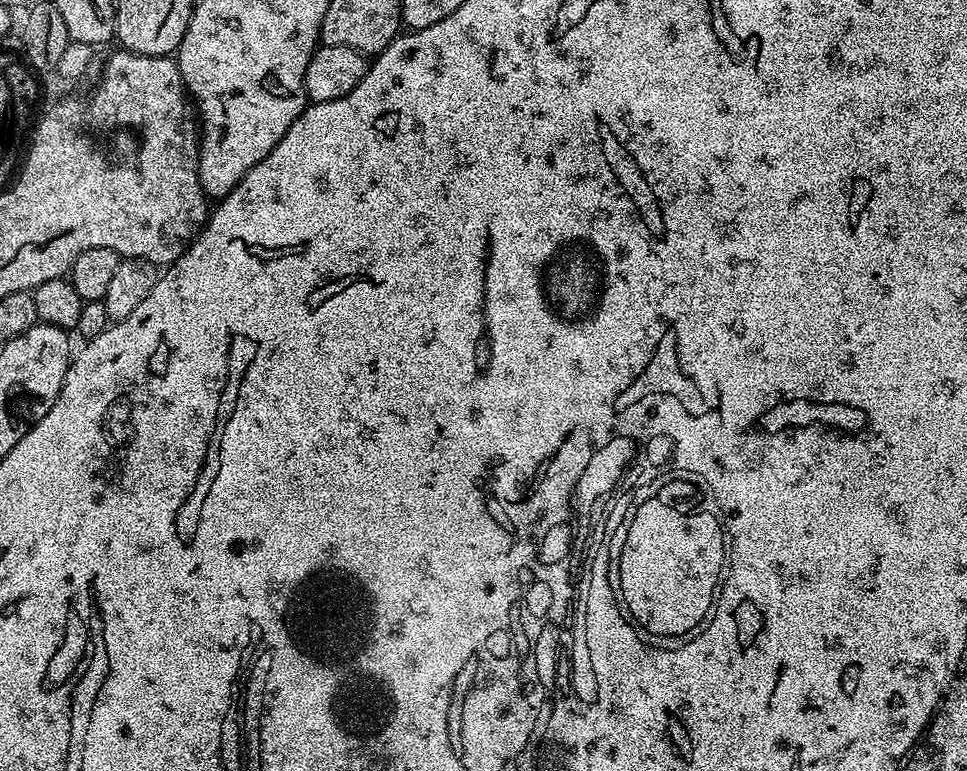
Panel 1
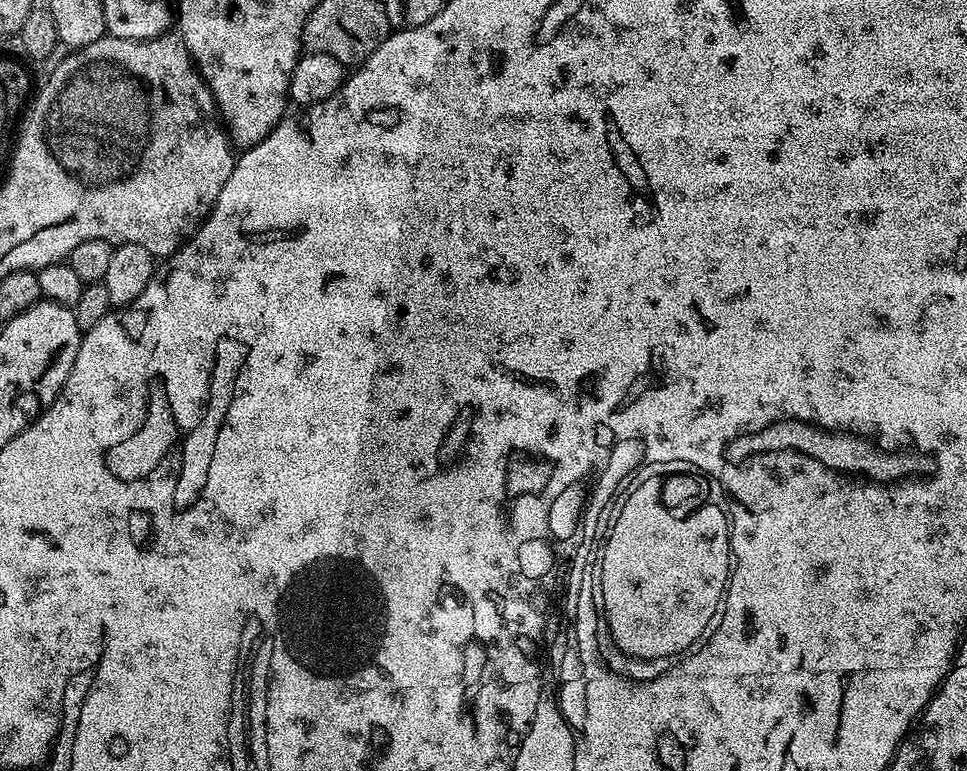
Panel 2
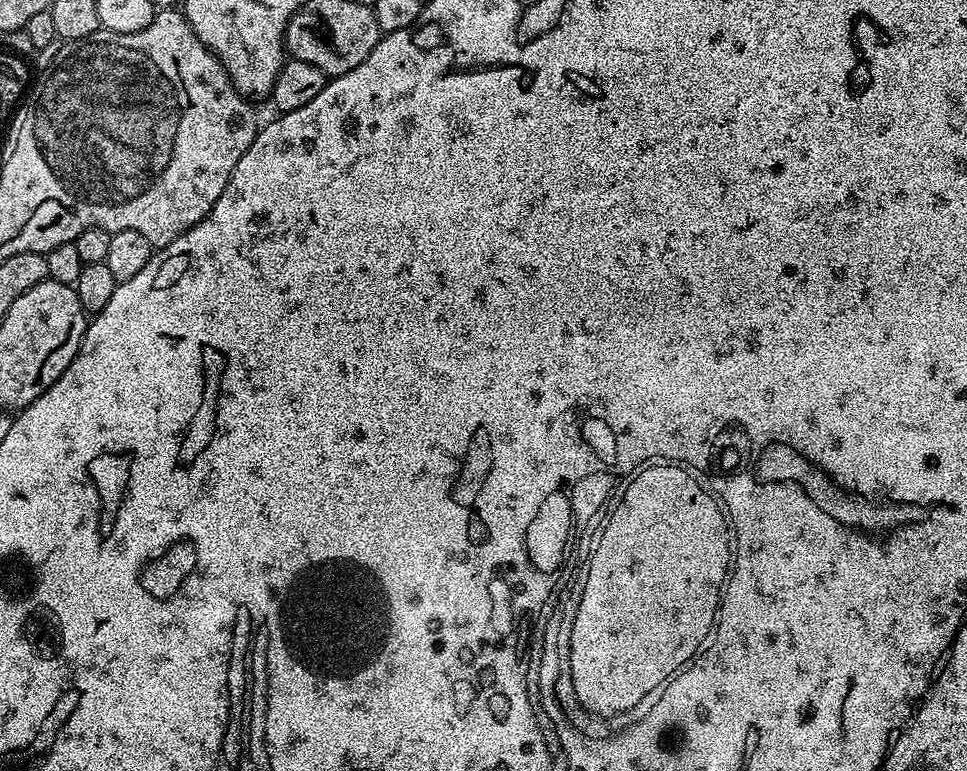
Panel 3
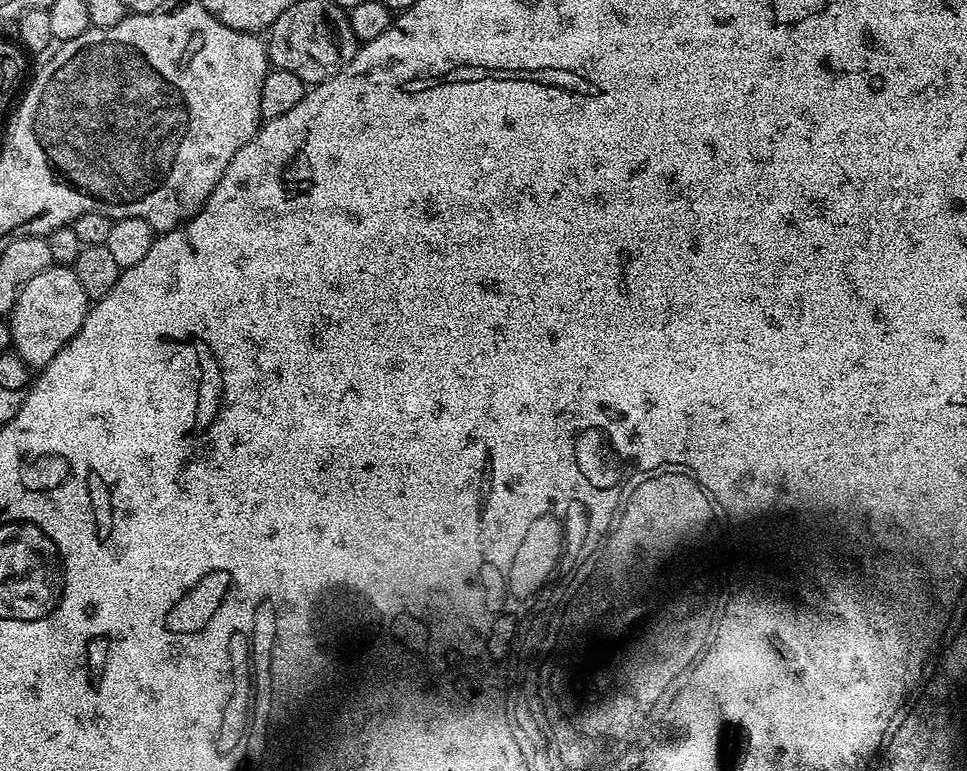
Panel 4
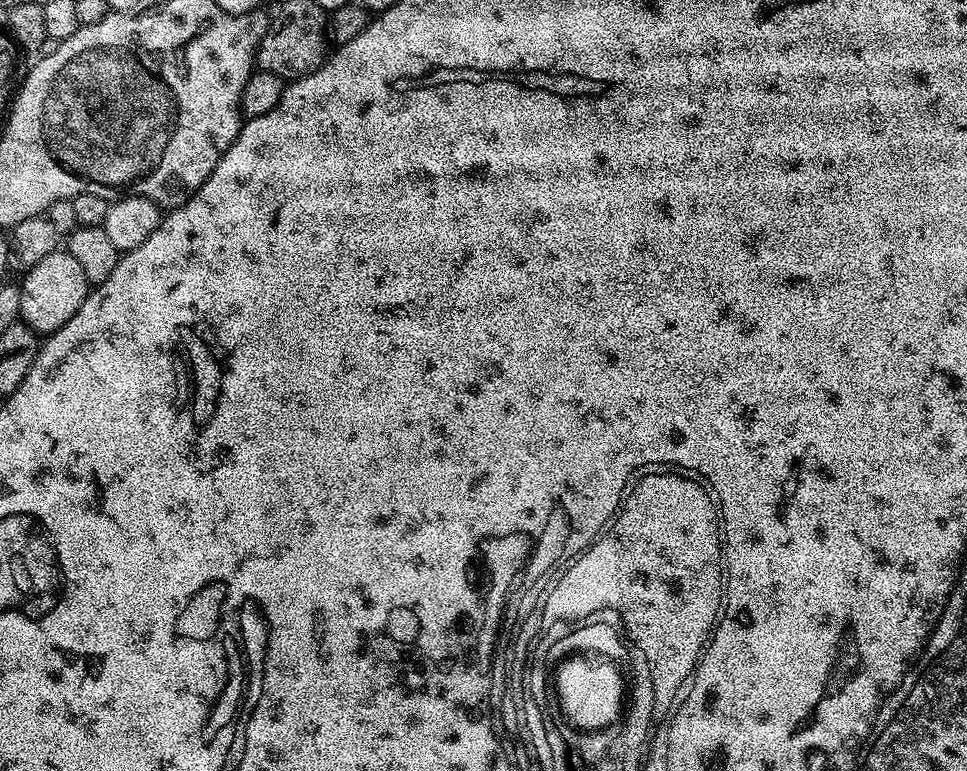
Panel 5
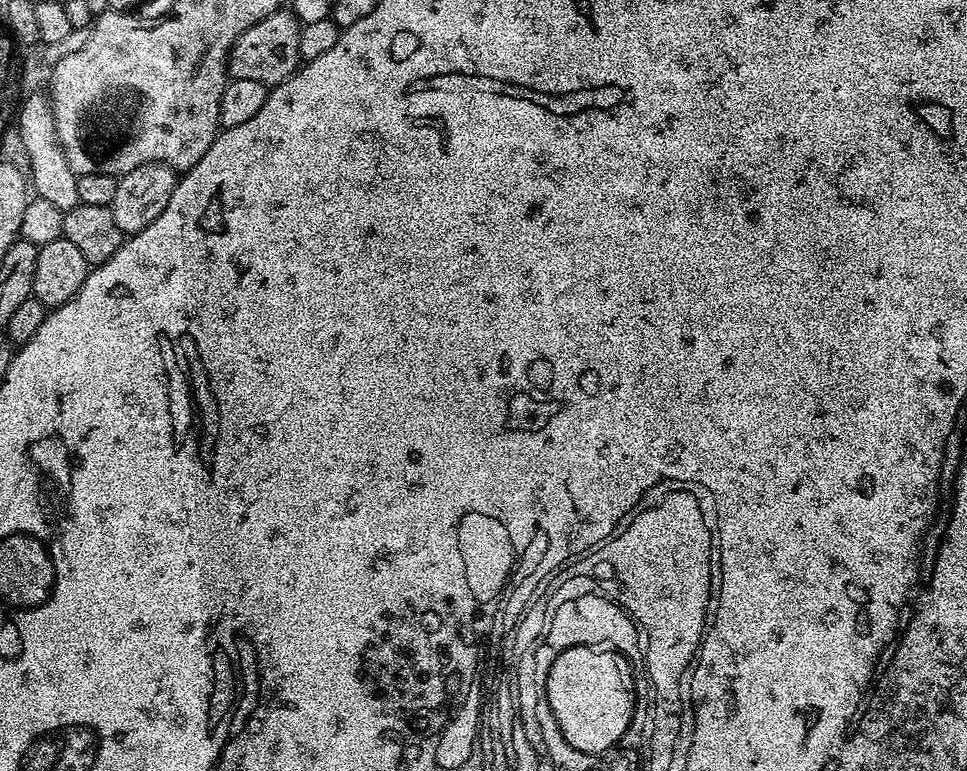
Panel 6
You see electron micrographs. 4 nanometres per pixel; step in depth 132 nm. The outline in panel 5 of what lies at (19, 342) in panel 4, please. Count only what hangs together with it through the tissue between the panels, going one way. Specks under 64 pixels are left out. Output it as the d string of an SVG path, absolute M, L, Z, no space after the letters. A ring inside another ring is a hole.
M66 250L46 254L42 262L38 262L23 274L24 280L19 281L22 294L20 319L38 334L51 334L66 326L66 322L70 322L70 318L78 314L78 306L82 306L90 291L82 266Z

